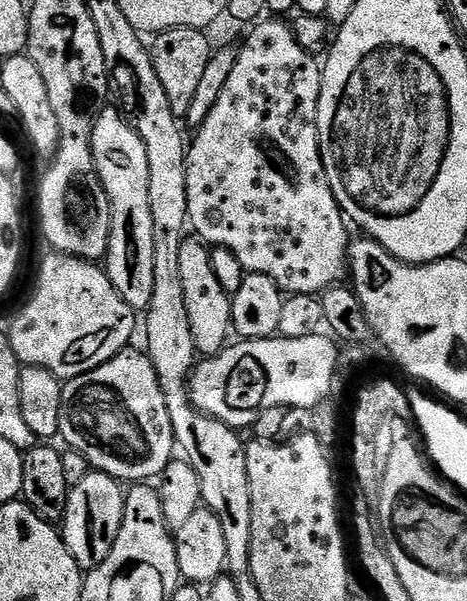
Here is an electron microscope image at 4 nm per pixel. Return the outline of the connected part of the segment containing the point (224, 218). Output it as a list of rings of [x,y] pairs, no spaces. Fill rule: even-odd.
[[[266,18],[264,21],[258,22],[250,31],[253,32],[246,37],[245,48],[240,48],[237,51],[235,69],[231,69],[231,77],[227,77],[227,85],[223,85],[223,93],[219,93],[219,101],[215,101],[211,113],[207,113],[207,117],[201,122],[200,127],[196,128],[194,135],[197,136],[194,139],[192,136],[185,152],[189,223],[192,230],[193,227],[197,230],[195,235],[200,242],[213,249],[221,248],[224,251],[229,251],[237,259],[245,273],[269,277],[286,296],[320,296],[329,287],[338,286],[343,280],[341,278],[346,278],[347,256],[351,242],[347,220],[341,213],[341,206],[338,205],[331,193],[331,185],[327,181],[327,173],[323,169],[323,155],[317,136],[317,114],[319,113],[323,67],[314,56],[305,52],[303,45],[299,45],[292,26],[280,18]]]

